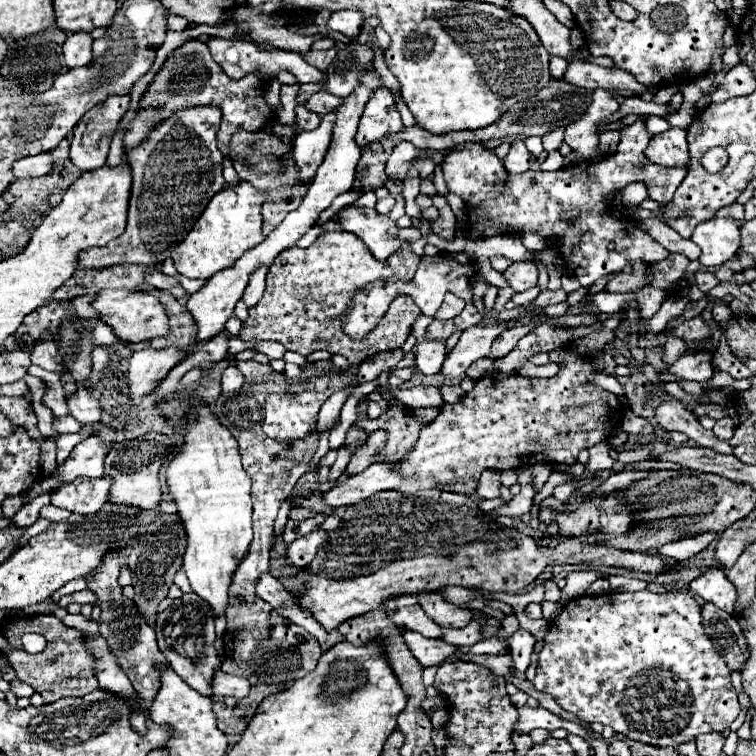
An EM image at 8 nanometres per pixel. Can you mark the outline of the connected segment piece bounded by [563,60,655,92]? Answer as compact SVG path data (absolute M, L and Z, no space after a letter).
M569 62L567 76L563 76L569 84L583 86L589 90L633 90L633 92L643 92L651 90L655 92L655 86L643 86L641 82L635 80L627 70L621 68L601 68L591 62Z

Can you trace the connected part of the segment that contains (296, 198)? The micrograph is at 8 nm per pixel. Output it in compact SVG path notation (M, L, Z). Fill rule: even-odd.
M239 128L231 136L229 156L233 160L233 166L235 166L237 174L239 174L239 178L251 180L251 184L255 184L255 188L267 188L269 198L263 204L263 220L269 226L277 226L279 222L285 220L287 212L299 208L303 196L307 194L307 188L311 186L309 182L305 184L305 182L299 180L301 170L293 160L293 146L285 144L281 136L271 134L267 130L247 132L247 130Z

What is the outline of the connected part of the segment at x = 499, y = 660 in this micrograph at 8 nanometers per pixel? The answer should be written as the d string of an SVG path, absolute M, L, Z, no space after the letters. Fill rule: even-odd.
M499 654L499 656L461 656L465 660L475 660L477 664L487 664L489 668L495 670L495 674L501 674L501 676L509 676L509 666L511 666L511 656L509 654Z

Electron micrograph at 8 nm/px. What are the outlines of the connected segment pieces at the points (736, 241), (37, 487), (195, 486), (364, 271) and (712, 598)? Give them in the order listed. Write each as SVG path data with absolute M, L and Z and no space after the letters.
M711 218L695 228L691 240L701 248L699 262L709 270L717 270L741 244L739 224L733 218Z
M89 436L83 442L79 442L71 456L59 466L59 470L55 472L55 478L47 480L39 480L31 486L31 490L25 494L25 500L33 500L35 496L43 494L43 492L53 492L59 484L63 482L71 482L79 476L89 476L89 478L99 478L103 476L103 460L109 454L111 448L115 448L117 442L109 442L105 444L101 440L101 436Z
M179 394L163 398L159 406L171 418L171 424L183 432L185 442L181 454L167 466L167 486L187 532L183 568L193 592L211 606L215 616L221 616L229 604L233 574L253 538L251 478L241 466L239 446L235 440L229 440L229 432L215 420L207 406L187 414L185 400L179 400Z
M323 232L309 248L289 248L275 258L267 272L267 288L263 298L249 308L249 318L243 324L243 340L275 340L287 350L307 356L315 350L345 356L351 364L361 364L365 358L401 348L411 334L411 326L421 314L411 296L397 296L381 322L361 340L353 340L341 328L341 318L347 314L347 304L369 282L375 280L413 280L419 256L411 254L409 244L403 244L391 260L375 260L365 242L351 232Z
M707 568L703 574L689 582L689 592L693 596L697 594L705 602L713 602L729 614L733 612L733 604L737 598L735 586L727 580L721 568Z

